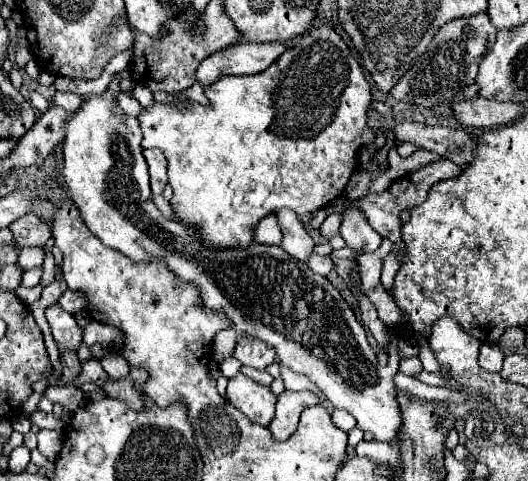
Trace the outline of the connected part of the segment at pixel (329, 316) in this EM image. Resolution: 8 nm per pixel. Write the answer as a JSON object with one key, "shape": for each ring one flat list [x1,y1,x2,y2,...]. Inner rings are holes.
{"shape":[[109,93,85,95,83,105,79,107,79,111,71,115,67,123,63,157,65,157,63,177,67,181,69,195,79,207,91,233,95,233,103,241,103,245,119,249,135,263,147,263,147,261,167,263,167,267,175,273,175,277,179,277,181,281,189,281,199,289,199,307,209,311,221,311,231,321,231,325,223,331,217,331,213,339,211,351,215,363,221,363,225,357,233,355,239,337,259,339,263,337,261,329,269,329,269,345,277,351,277,359,283,367,299,375,307,375,319,387,319,391,325,393,325,397,333,403,333,407,343,409,357,419,357,427,363,433,371,433,375,441,397,443,403,427,401,409,397,401,399,389,393,381,399,371,399,355,391,351,387,365,379,365,375,351,367,343,363,325,359,323,351,307,345,303,345,299,339,295,339,291,323,275,313,273,305,261,287,255,287,251,283,251,281,247,253,243,245,249,241,247,219,249,207,245,201,239,199,231,189,229,179,221,165,219,151,199,147,163,145,157,141,155,139,123,137,119,125,115,119,107,115,107,115,95],[305,345,311,345,311,349,323,349,325,359,317,357]]}

